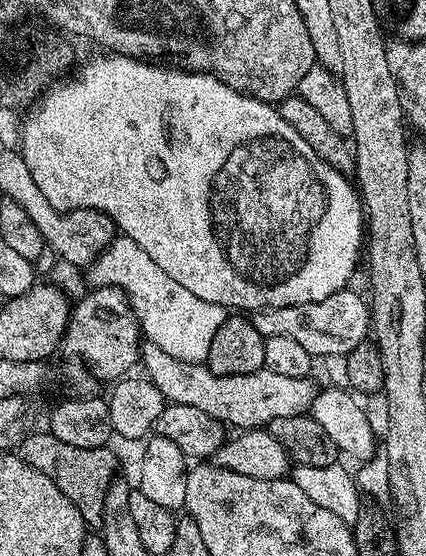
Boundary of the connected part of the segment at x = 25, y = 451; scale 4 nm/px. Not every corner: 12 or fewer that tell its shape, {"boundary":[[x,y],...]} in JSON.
{"boundary":[[29,433],[18,457],[99,523],[118,461],[103,446],[74,448]]}

